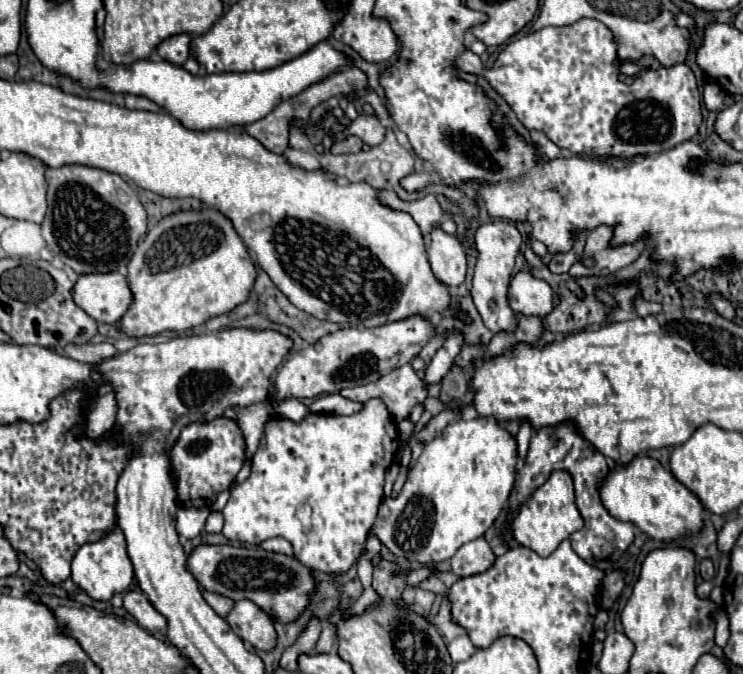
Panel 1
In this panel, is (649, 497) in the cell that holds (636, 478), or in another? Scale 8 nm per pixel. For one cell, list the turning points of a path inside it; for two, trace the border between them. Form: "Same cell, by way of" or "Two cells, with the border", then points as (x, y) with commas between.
Same cell, by way of (640, 490)

